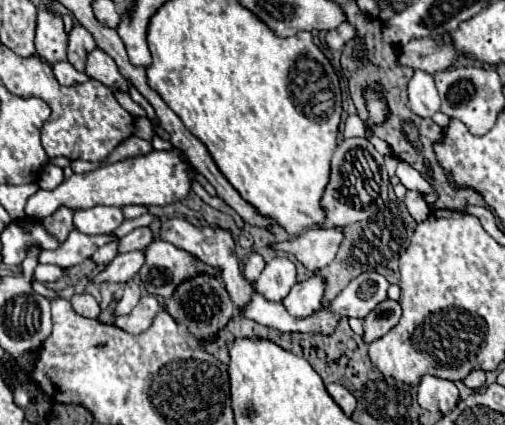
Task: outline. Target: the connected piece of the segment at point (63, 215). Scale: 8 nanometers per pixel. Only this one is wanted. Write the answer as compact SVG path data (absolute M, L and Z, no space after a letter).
M61 206L61 210L57 210L57 214L51 214L49 218L45 218L43 224L51 234L55 234L61 242L65 242L69 232L75 228L73 226L73 210L69 210L67 206Z

